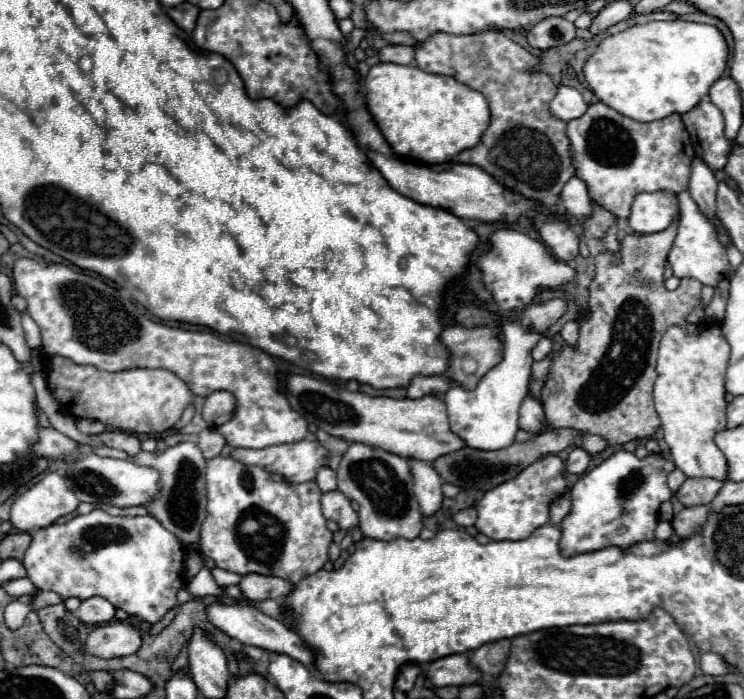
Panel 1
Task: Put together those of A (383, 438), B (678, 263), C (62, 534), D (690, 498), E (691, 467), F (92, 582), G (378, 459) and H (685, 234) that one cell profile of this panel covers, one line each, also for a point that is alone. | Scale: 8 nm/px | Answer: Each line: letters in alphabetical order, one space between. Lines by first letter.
A
B H
C F
D
E
G

